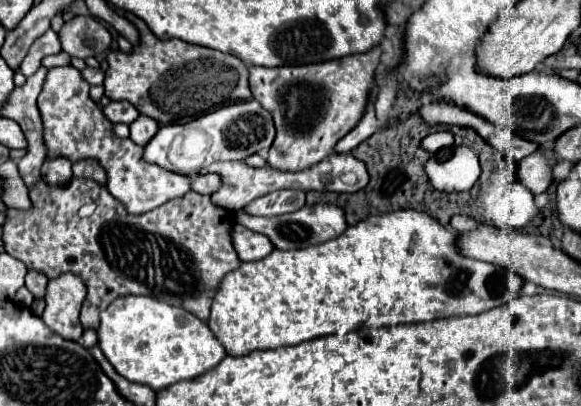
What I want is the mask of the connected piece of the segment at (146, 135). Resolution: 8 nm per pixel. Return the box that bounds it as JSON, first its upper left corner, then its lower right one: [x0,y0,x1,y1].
[130,117,158,145]

